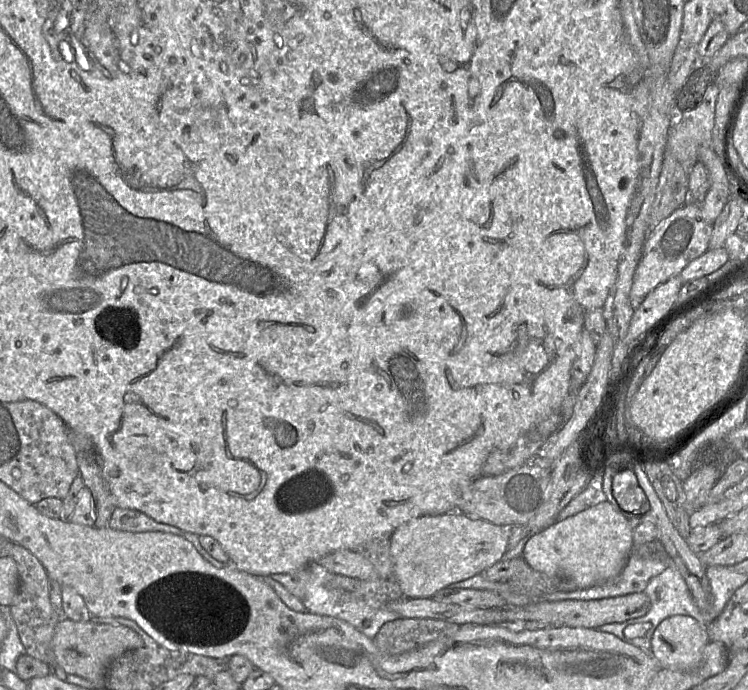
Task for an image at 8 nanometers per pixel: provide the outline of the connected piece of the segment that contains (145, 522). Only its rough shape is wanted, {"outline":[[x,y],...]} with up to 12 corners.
{"outline":[[116,507],[109,526],[128,532],[184,530],[135,509]]}

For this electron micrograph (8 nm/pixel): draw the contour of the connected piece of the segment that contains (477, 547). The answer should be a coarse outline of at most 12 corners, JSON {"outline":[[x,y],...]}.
{"outline":[[459,512],[390,536],[405,598],[431,598],[508,551],[512,525]]}

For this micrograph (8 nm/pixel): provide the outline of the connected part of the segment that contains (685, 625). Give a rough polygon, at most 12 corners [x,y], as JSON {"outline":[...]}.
{"outline":[[687,615],[665,618],[651,637],[660,669],[699,666],[710,641]]}

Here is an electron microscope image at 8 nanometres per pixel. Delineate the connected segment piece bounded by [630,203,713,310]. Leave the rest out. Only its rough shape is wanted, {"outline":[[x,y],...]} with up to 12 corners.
{"outline":[[685,203],[652,228],[630,290],[649,292],[709,248],[713,225]]}

